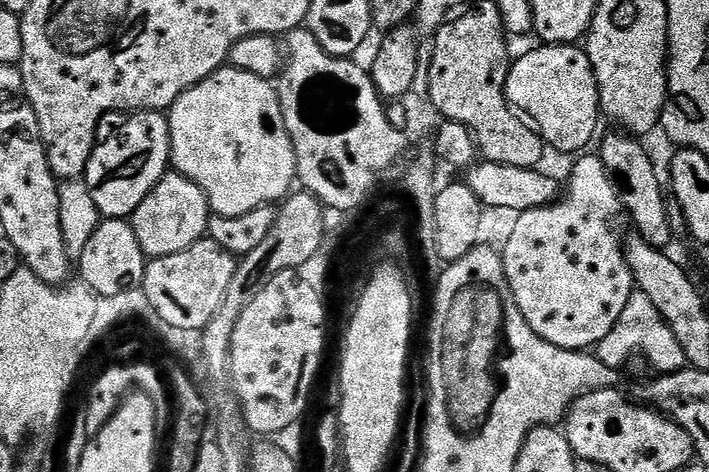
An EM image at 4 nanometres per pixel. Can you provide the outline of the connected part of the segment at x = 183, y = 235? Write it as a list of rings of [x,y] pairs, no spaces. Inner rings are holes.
[[[169,170],[154,186],[154,190],[150,190],[146,198],[142,198],[138,210],[131,214],[130,223],[145,257],[155,258],[178,254],[178,250],[186,250],[194,246],[194,242],[205,239],[209,215],[208,199],[204,191],[190,182],[190,178]]]

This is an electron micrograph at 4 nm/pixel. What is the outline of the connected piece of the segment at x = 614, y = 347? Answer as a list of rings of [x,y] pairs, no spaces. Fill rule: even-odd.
[[[639,290],[633,291],[614,330],[594,349],[594,354],[599,360],[614,369],[622,367],[621,365],[634,353],[642,354],[656,368],[655,371],[664,374],[681,371],[687,365],[685,352],[678,345],[678,340],[673,336],[668,323],[655,309],[650,298]]]

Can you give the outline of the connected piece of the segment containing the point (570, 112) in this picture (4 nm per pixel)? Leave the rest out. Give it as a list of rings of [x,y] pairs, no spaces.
[[[576,44],[539,47],[511,61],[504,87],[508,103],[531,121],[549,149],[583,153],[587,149],[584,147],[597,139],[596,127],[602,121],[600,91],[590,58],[587,51]]]

